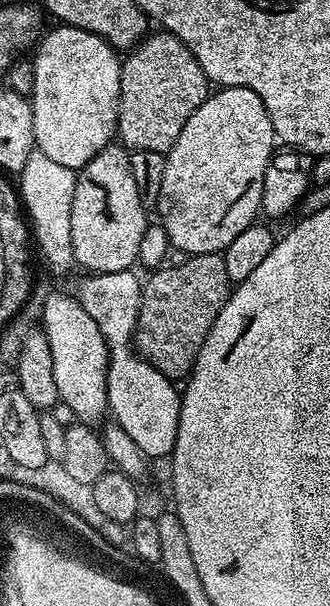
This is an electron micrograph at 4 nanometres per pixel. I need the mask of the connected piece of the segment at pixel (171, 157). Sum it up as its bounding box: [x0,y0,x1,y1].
[154,86,277,256]

